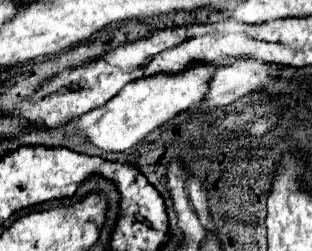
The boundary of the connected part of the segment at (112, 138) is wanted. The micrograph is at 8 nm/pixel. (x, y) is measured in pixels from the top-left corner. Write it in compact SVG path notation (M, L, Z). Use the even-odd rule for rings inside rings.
M195 65L195 69L187 69L185 73L177 77L143 77L141 81L131 81L117 93L113 99L109 99L101 109L93 109L93 113L85 113L85 117L79 117L75 123L75 129L79 129L89 143L103 151L127 151L135 147L139 141L143 141L145 135L173 119L177 113L187 111L197 97L201 97L201 81L209 77L217 69L215 65Z

